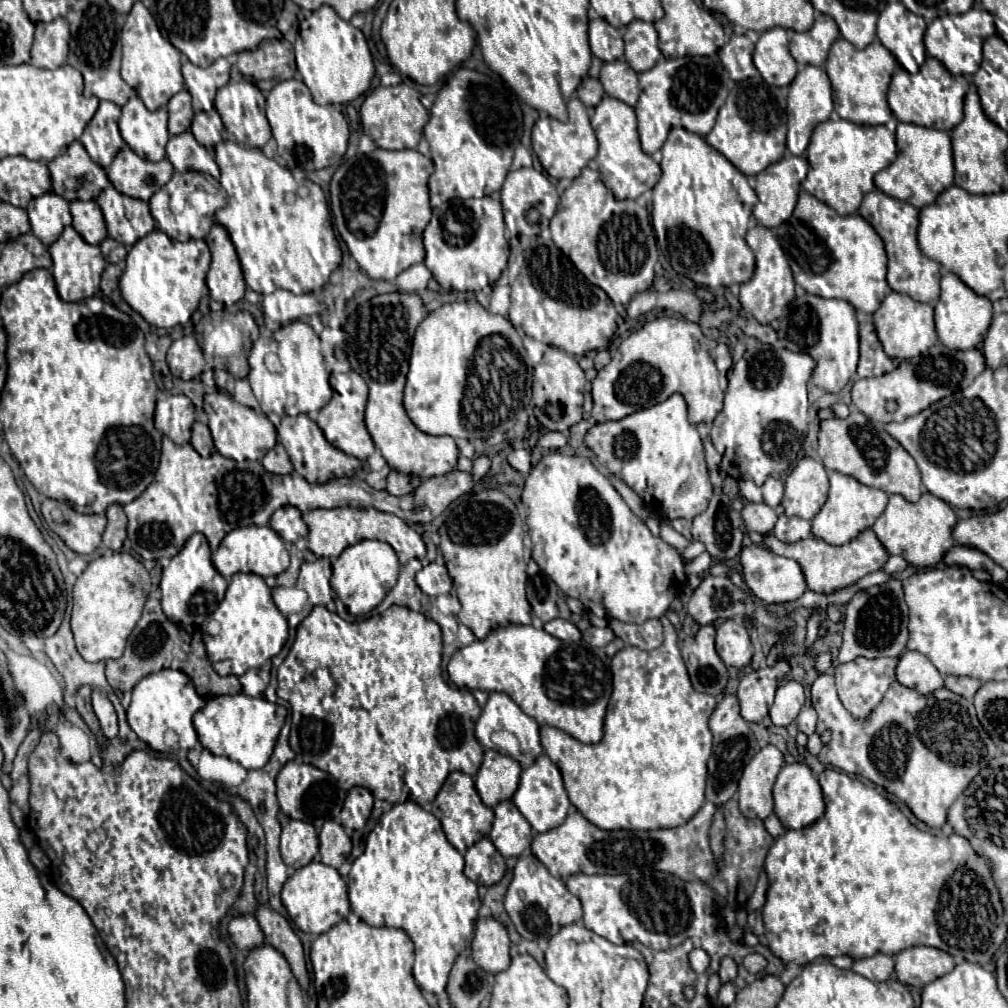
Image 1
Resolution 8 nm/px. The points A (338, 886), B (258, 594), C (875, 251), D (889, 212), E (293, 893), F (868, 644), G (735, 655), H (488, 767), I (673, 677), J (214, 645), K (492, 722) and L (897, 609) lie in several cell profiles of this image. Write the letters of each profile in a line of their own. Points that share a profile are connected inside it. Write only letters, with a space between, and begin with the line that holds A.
A E
B J
C
D
F L
G
H
I
K

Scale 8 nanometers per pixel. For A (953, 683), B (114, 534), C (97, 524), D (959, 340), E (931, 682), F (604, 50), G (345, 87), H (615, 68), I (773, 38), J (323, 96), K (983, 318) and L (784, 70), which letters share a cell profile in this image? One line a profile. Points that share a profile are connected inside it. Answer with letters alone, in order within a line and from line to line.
A
B
C
D K
E
F
G J
H
I L

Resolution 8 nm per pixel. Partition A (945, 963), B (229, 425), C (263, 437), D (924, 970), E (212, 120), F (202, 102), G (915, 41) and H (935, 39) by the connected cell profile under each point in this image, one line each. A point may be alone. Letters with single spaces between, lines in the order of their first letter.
A D
B C
E
F
G
H

